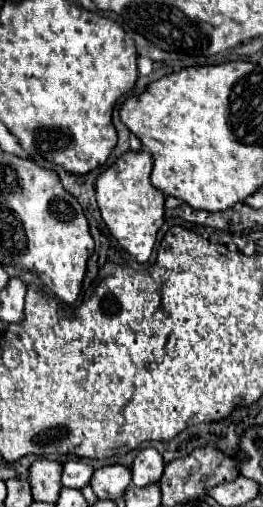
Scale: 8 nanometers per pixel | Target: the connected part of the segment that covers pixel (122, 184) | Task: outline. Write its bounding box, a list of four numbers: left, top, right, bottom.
[95,148,165,262]

